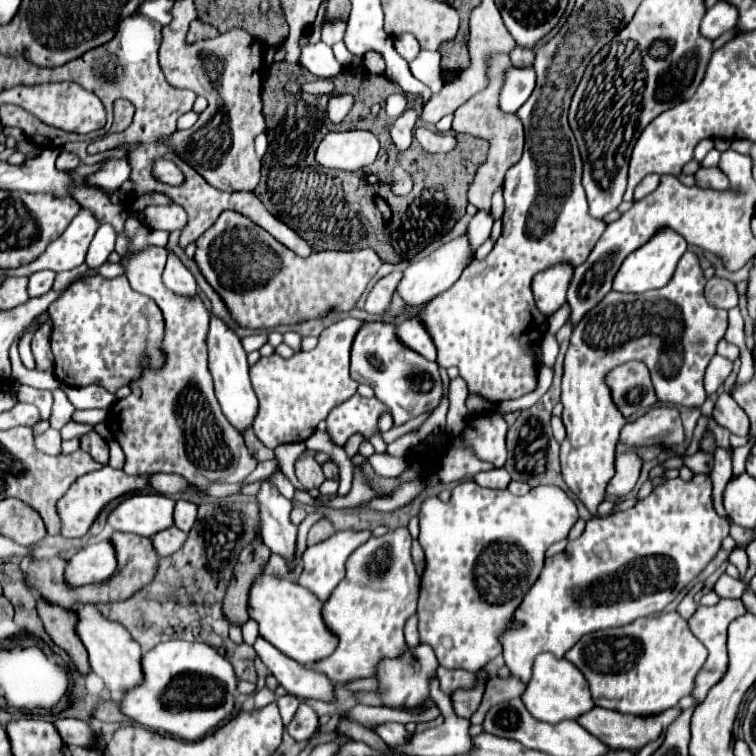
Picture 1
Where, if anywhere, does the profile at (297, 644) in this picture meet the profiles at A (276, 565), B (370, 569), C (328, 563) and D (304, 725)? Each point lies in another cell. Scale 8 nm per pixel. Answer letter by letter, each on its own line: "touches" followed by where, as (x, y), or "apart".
A: touches (275, 574)
B: touches (331, 632)
C: touches (309, 590)
D: apart

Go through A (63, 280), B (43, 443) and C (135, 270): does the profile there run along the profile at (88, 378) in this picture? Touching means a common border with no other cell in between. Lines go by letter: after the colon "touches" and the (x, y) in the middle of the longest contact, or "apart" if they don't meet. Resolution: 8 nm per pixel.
A: touches (70, 284)
B: apart
C: touches (164, 328)

